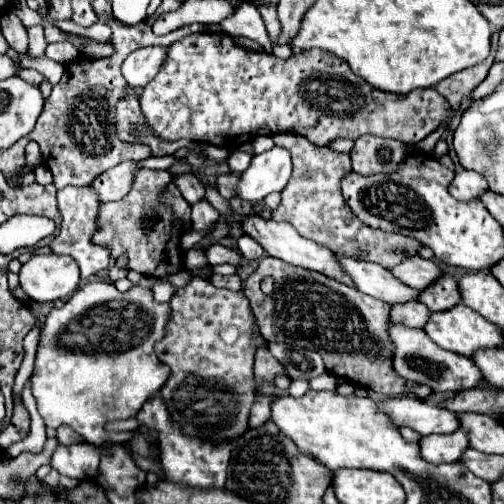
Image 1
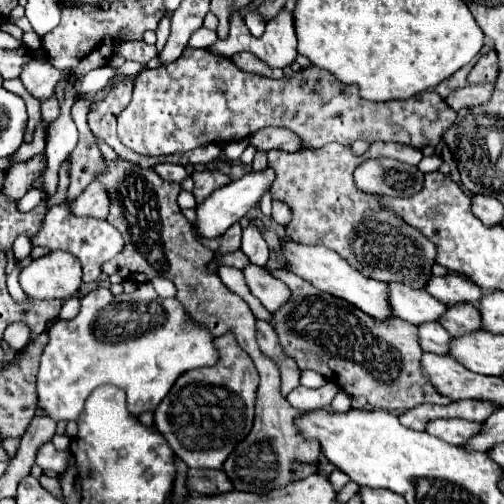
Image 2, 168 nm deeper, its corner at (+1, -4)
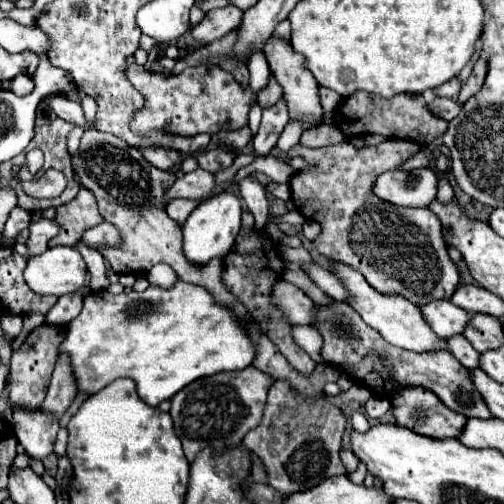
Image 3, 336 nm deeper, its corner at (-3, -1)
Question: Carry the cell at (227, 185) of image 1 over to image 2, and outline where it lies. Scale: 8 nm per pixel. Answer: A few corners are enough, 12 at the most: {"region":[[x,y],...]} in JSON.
{"region":[[220,170],[194,172],[194,196],[202,202],[230,184]]}

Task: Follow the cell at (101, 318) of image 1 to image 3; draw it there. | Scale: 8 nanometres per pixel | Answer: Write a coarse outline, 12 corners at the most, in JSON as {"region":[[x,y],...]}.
{"region":[[206,289],[86,295],[58,353],[80,393],[116,377],[152,407],[252,365]]}

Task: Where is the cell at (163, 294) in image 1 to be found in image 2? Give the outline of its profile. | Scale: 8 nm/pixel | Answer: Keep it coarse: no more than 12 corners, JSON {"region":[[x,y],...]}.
{"region":[[154,278],[158,296],[172,298],[176,296],[172,280]]}

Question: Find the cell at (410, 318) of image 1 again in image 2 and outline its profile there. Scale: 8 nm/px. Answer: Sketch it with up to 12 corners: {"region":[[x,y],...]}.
{"region":[[424,324],[426,352],[448,356],[452,336],[440,324]]}

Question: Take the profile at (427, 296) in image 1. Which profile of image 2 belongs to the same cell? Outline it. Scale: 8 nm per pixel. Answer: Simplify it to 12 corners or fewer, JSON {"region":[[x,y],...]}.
{"region":[[472,304],[446,310],[440,324],[454,336],[482,328]]}

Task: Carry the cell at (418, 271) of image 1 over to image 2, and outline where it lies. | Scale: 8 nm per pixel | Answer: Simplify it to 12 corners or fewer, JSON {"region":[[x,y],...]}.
{"region":[[432,276],[426,290],[446,306],[478,304],[484,290],[454,276]]}

